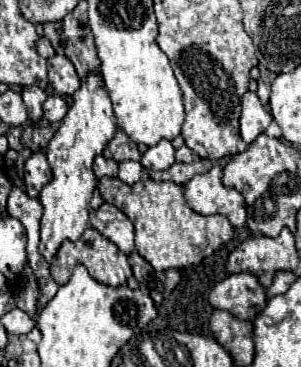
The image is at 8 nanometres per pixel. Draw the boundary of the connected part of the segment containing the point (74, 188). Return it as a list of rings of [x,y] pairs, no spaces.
[[[90,72],[80,80],[80,88],[72,94],[70,110],[62,118],[62,124],[50,140],[46,152],[48,164],[52,168],[52,180],[40,192],[40,202],[44,206],[44,216],[40,222],[40,254],[48,262],[52,262],[56,250],[64,240],[78,240],[88,228],[90,198],[96,188],[92,164],[116,132],[118,122],[102,76],[98,72]]]

